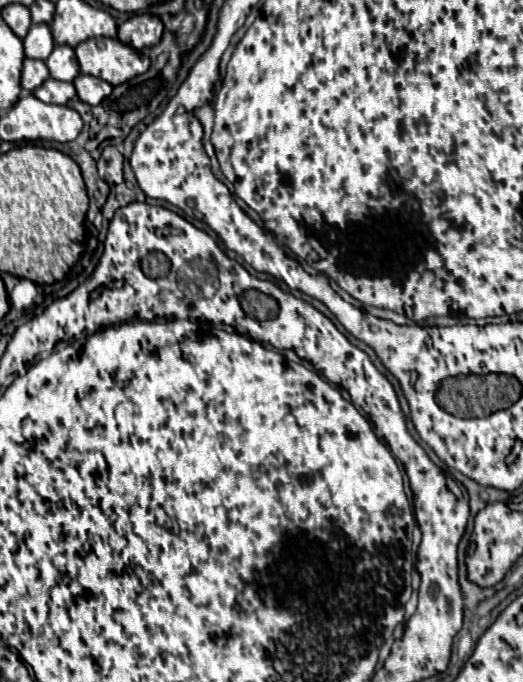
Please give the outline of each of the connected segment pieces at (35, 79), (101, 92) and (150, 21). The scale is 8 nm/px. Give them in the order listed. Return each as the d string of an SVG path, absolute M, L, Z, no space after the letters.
M24 60L24 68L22 68L22 88L24 90L34 90L36 86L40 86L46 78L48 78L48 68L44 64L44 60Z
M78 74L78 78L74 80L74 86L76 86L78 98L92 106L100 104L100 100L104 100L112 92L112 86L108 82L96 80L94 76L84 76L84 74Z
M136 14L128 18L124 24L118 28L118 40L140 50L140 48L150 48L160 42L162 38L162 22L158 16L152 14Z

